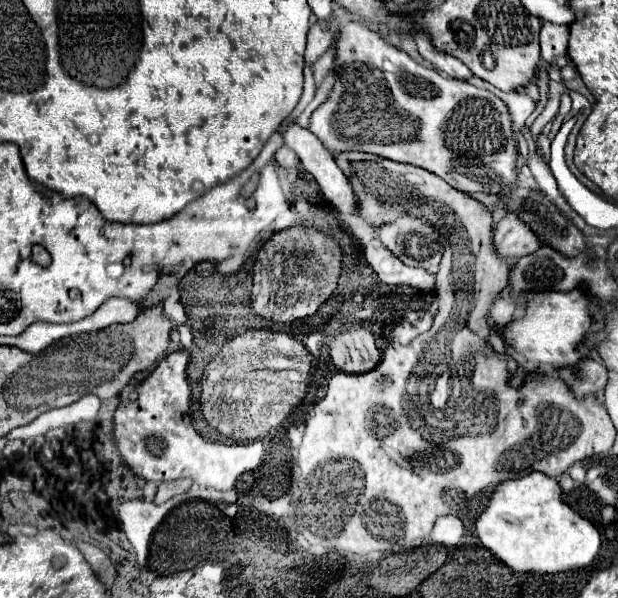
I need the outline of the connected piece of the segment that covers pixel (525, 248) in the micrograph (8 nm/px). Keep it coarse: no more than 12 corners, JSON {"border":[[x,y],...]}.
{"border":[[516,214],[496,222],[494,246],[512,264],[542,242]]}

